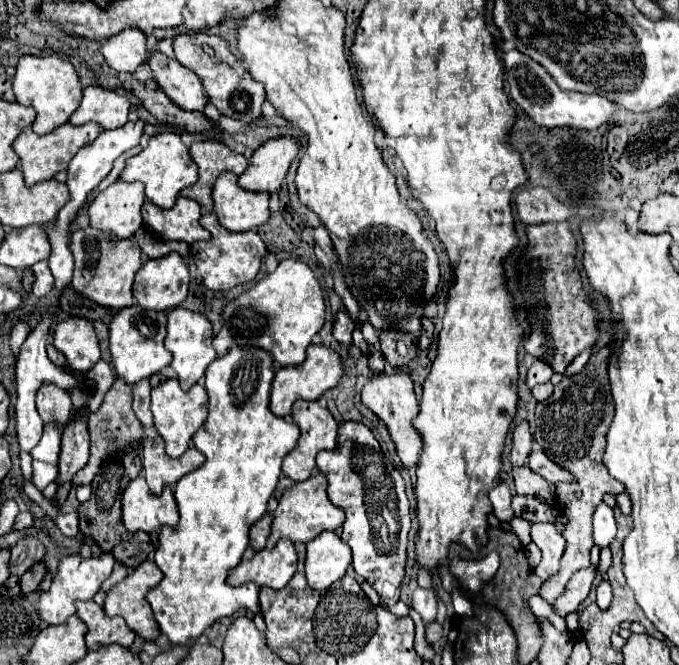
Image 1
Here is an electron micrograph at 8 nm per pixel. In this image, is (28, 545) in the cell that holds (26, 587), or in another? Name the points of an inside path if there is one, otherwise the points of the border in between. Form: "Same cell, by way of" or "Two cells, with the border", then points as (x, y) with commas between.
Two cells, with the border (21, 577), (21, 575), (24, 575), (33, 565), (36, 565), (37, 563), (44, 561)

